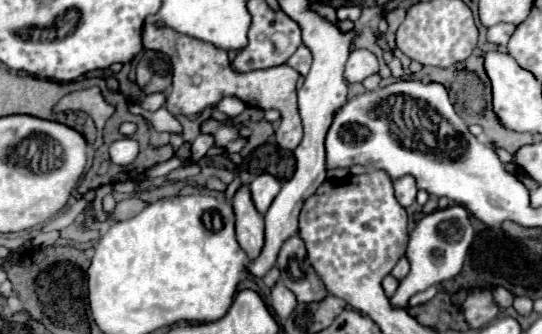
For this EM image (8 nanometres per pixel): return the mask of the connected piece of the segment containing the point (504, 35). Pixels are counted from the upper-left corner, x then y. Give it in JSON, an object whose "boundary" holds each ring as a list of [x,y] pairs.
{"boundary":[[[496,24],[496,26],[490,26],[488,28],[488,42],[490,44],[496,44],[500,50],[506,48],[510,36],[514,34],[516,30],[516,24]]]}

